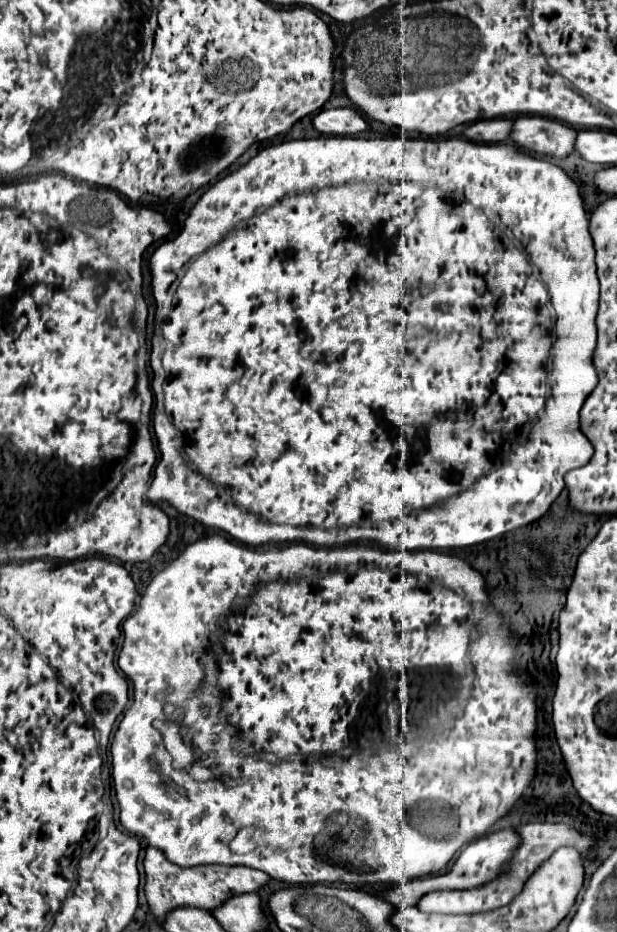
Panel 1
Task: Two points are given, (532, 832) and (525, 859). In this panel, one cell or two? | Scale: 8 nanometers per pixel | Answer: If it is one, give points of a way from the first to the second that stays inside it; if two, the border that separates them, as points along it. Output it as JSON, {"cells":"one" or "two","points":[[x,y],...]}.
{"cells":"one","points":[[529,846]]}

